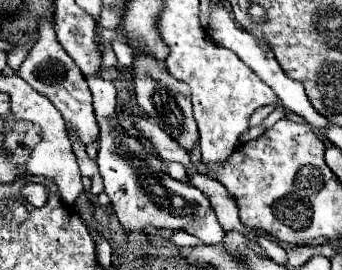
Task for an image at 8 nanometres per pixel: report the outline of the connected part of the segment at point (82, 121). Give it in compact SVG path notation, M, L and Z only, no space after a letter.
M42 21L40 23L40 39L28 51L28 57L20 65L18 73L20 73L20 77L24 77L26 83L30 83L38 93L46 95L54 103L54 107L62 113L64 121L74 125L78 141L82 141L84 145L88 145L90 141L98 143L98 123L96 123L96 117L94 117L94 111L92 111L90 89L86 85L84 75L74 65L72 57L68 57L68 53L64 53L62 45L56 41L52 21Z

